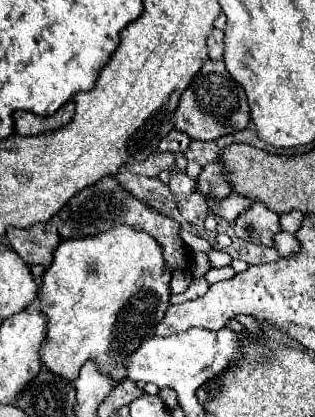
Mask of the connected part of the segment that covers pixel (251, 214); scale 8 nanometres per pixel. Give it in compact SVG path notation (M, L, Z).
M254 201L248 211L244 211L234 221L234 231L240 239L260 243L266 247L274 245L274 235L280 231L278 215L266 209L260 201Z

